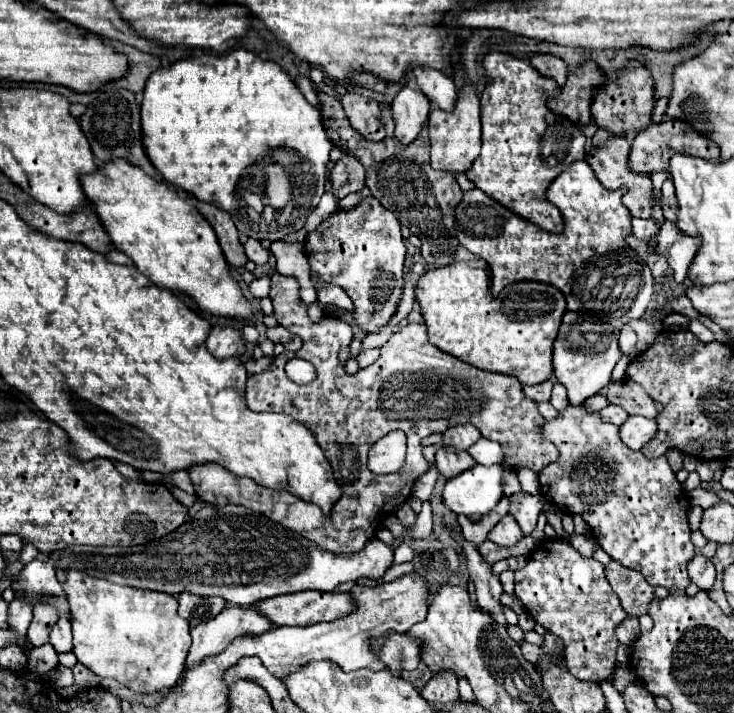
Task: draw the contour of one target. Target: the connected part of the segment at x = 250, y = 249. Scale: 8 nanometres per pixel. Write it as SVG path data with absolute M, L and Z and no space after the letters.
M249 239L245 243L245 253L255 265L265 265L269 261L269 249L265 249L257 239Z

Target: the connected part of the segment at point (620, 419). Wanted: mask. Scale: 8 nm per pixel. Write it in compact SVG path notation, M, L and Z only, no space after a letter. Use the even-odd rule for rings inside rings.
M607 405L605 409L599 411L599 415L601 415L601 421L605 421L605 423L613 423L613 425L623 425L625 419L629 417L627 411L621 409L621 407L617 407L617 405Z

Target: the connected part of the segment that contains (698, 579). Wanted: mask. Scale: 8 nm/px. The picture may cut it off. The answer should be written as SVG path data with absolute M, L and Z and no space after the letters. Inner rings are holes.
M695 555L695 559L689 563L689 579L701 589L701 591L709 591L713 589L715 583L715 569L711 559L703 557L703 555Z

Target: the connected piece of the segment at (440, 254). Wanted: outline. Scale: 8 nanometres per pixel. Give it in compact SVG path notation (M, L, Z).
M321 93L321 115L327 129L329 139L341 151L355 155L363 167L367 169L367 187L371 195L389 211L395 213L401 225L405 225L415 237L425 239L421 243L423 259L433 267L445 267L455 261L455 251L459 247L457 241L457 223L455 223L455 207L461 203L463 191L457 181L449 173L435 173L429 165L429 137L427 129L423 129L411 145L401 145L395 137L385 137L383 141L367 141L363 139L345 119L343 109L335 97Z

